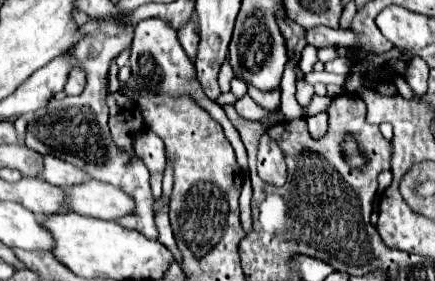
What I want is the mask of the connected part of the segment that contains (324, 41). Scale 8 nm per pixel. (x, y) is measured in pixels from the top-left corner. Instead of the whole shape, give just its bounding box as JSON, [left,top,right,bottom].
[305,26,355,48]

